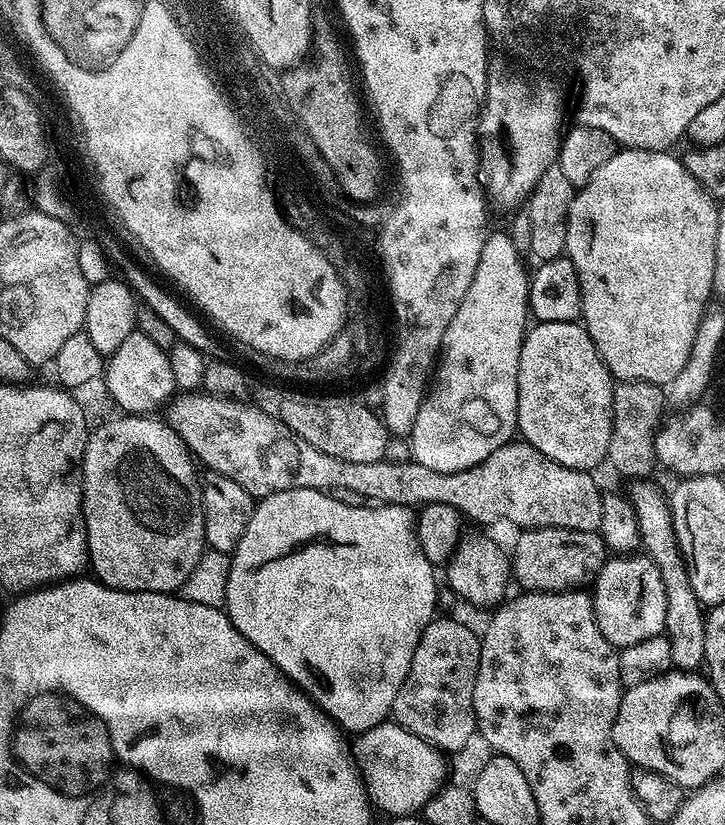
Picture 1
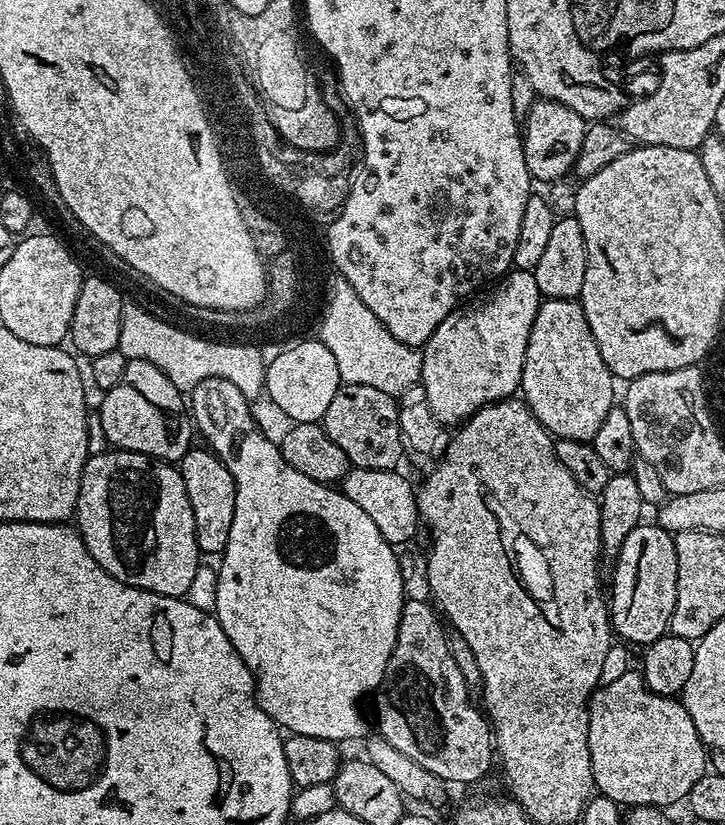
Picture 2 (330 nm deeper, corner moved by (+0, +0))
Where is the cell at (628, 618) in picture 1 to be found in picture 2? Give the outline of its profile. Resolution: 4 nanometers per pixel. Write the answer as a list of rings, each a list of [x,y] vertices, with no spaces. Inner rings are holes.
[[[641,522],[627,534],[614,556],[616,569],[610,584],[610,615],[617,637],[647,646],[669,631],[678,594],[678,554],[673,533],[655,522]]]

